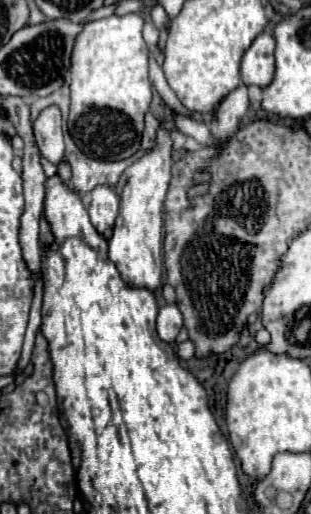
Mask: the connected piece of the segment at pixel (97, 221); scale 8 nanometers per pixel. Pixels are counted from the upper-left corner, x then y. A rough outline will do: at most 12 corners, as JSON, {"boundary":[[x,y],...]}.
{"boundary":[[97,186],[89,204],[91,224],[111,238],[119,196],[111,186]]}

